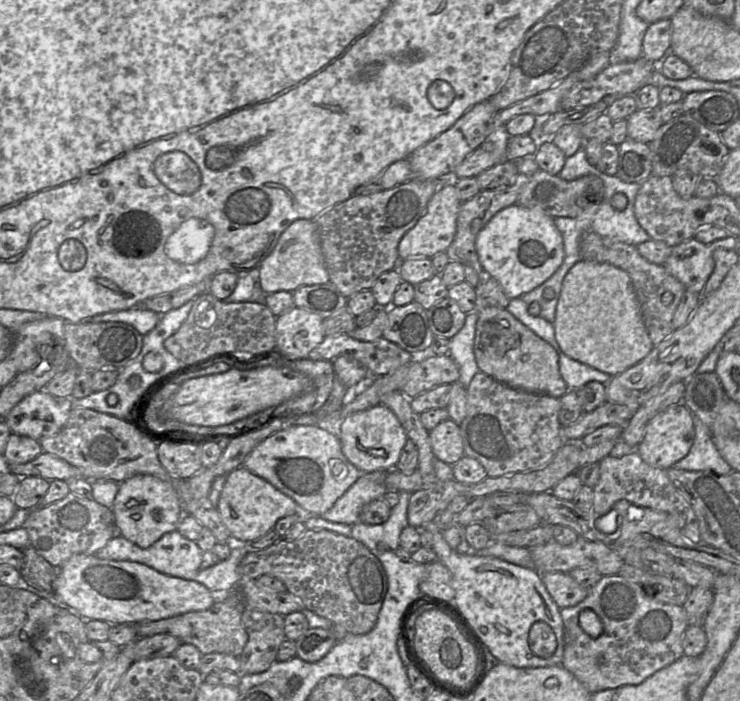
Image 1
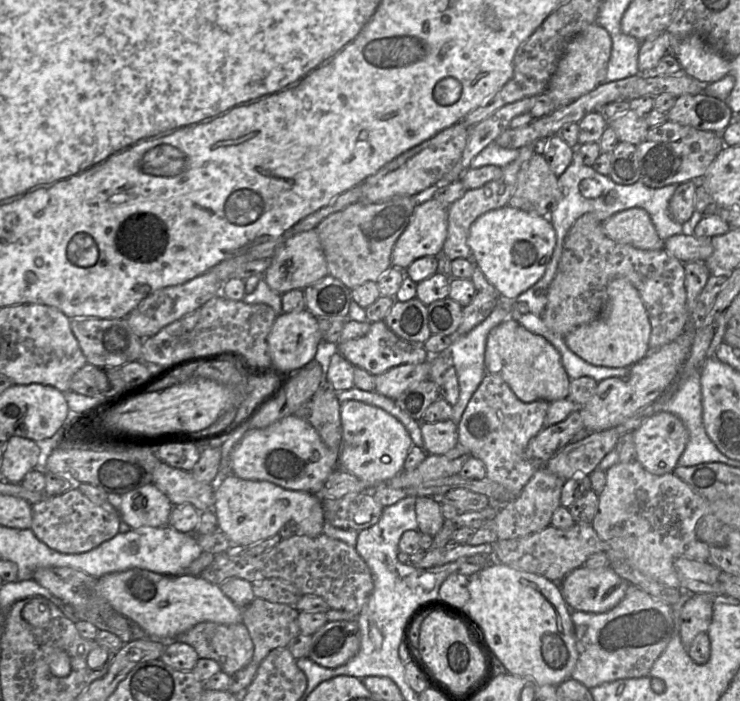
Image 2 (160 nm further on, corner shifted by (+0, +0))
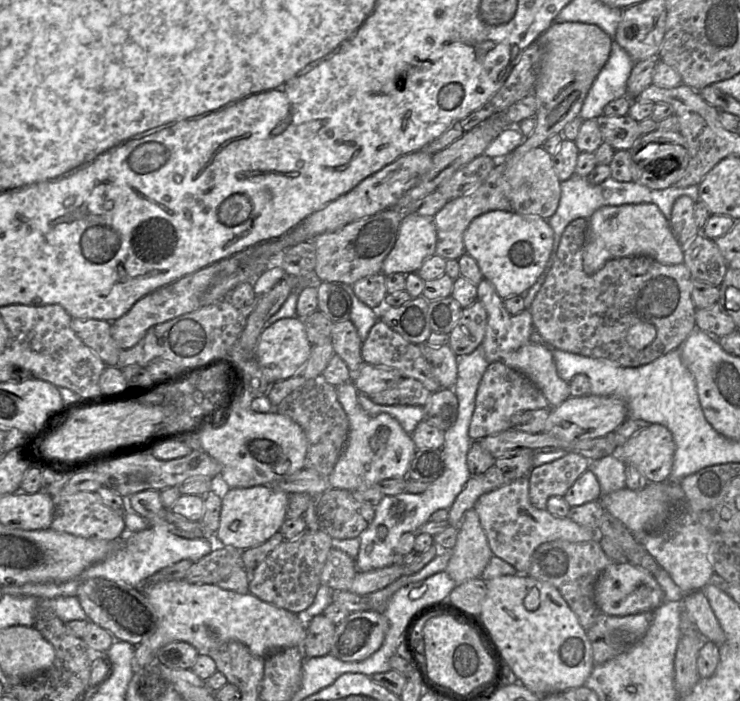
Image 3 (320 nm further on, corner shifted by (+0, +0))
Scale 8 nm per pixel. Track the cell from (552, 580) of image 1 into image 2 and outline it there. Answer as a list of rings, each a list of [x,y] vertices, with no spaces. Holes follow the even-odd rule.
[[[581,566],[559,582],[568,607],[572,611],[590,613],[608,612],[617,606],[629,585],[610,567],[589,569]]]

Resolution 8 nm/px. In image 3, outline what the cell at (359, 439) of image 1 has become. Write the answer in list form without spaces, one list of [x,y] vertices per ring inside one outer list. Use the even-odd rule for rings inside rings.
[[[351,381],[337,386],[336,390],[338,401],[348,417],[349,433],[345,448],[328,476],[330,488],[364,490],[383,479],[406,478],[416,451],[411,435],[391,415],[365,412],[358,402],[359,392]]]

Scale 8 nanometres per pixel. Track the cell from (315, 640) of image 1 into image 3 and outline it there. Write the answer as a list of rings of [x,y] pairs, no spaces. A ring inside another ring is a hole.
[[[363,610],[351,612],[336,625],[329,654],[344,662],[363,661],[381,647],[387,629],[388,620],[381,611]]]

